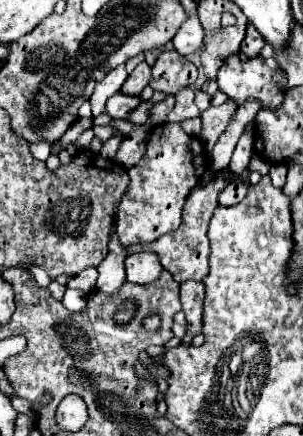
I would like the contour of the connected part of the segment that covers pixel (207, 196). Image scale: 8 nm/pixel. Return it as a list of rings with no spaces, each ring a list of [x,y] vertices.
[[[223,168],[219,172],[213,172],[213,178],[205,184],[205,186],[195,186],[191,190],[191,194],[185,200],[183,206],[183,222],[175,232],[169,232],[161,238],[157,238],[151,244],[135,244],[129,246],[129,254],[133,252],[141,252],[141,250],[149,250],[149,252],[157,252],[161,258],[161,264],[165,270],[169,270],[173,274],[173,278],[177,282],[187,282],[187,280],[203,280],[209,274],[209,240],[207,240],[207,226],[211,220],[211,214],[217,206],[217,196],[219,192],[229,184],[229,170]]]

